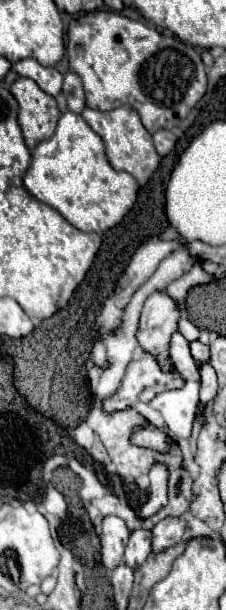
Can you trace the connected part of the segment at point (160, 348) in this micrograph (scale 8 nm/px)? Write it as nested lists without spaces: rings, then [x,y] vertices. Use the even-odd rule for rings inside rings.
[[[164,291],[152,293],[146,299],[140,315],[140,329],[136,333],[138,343],[142,345],[142,349],[158,357],[164,371],[174,367],[168,355],[168,343],[170,335],[176,333],[178,317],[180,315],[174,301]]]

